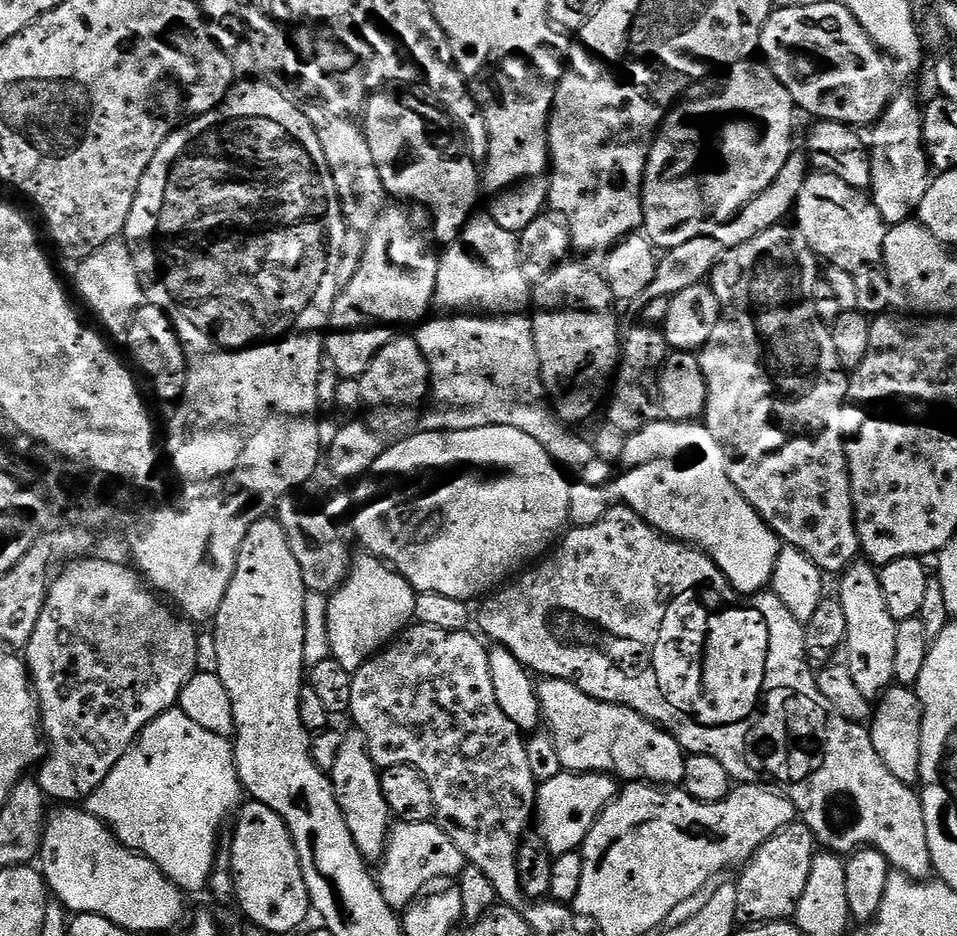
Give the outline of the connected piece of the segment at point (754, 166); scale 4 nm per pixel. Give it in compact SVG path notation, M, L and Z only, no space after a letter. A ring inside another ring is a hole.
M741 62L732 65L731 68L725 68L719 74L713 74L706 80L701 80L699 84L693 84L682 99L665 116L663 124L660 125L656 139L652 141L652 148L648 151L648 161L644 171L644 222L643 231L649 240L656 245L657 249L669 250L680 246L690 239L698 238L699 235L705 235L714 230L716 226L726 223L733 216L739 214L756 195L762 194L775 178L779 170L786 165L787 158L794 151L792 145L792 112L794 105L786 86L778 82L776 75L772 73L767 63L759 62Z

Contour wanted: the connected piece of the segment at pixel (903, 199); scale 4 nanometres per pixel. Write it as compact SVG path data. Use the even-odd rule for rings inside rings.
M904 92L893 95L892 101L888 103L888 108L882 115L878 123L871 129L870 155L872 157L872 186L870 195L872 201L878 206L882 214L884 223L891 226L901 224L915 213L916 207L926 198L926 190L930 183L930 165L928 162L928 151L924 149L924 139L922 138L922 115L921 105L916 105L916 100L910 93Z

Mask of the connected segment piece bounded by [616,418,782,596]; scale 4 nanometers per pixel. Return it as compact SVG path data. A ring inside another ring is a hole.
M662 418L641 432L631 433L625 442L623 466L624 473L616 480L619 499L635 510L651 528L657 528L662 535L689 546L698 546L741 596L755 596L771 585L772 570L780 556L782 541L758 515L754 506L742 498L734 482L730 482L724 469L722 450L718 442L714 442L714 434L710 434L707 423L675 424L673 420Z

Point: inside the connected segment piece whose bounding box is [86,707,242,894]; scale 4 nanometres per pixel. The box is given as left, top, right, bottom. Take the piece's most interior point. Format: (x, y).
(167, 797)

